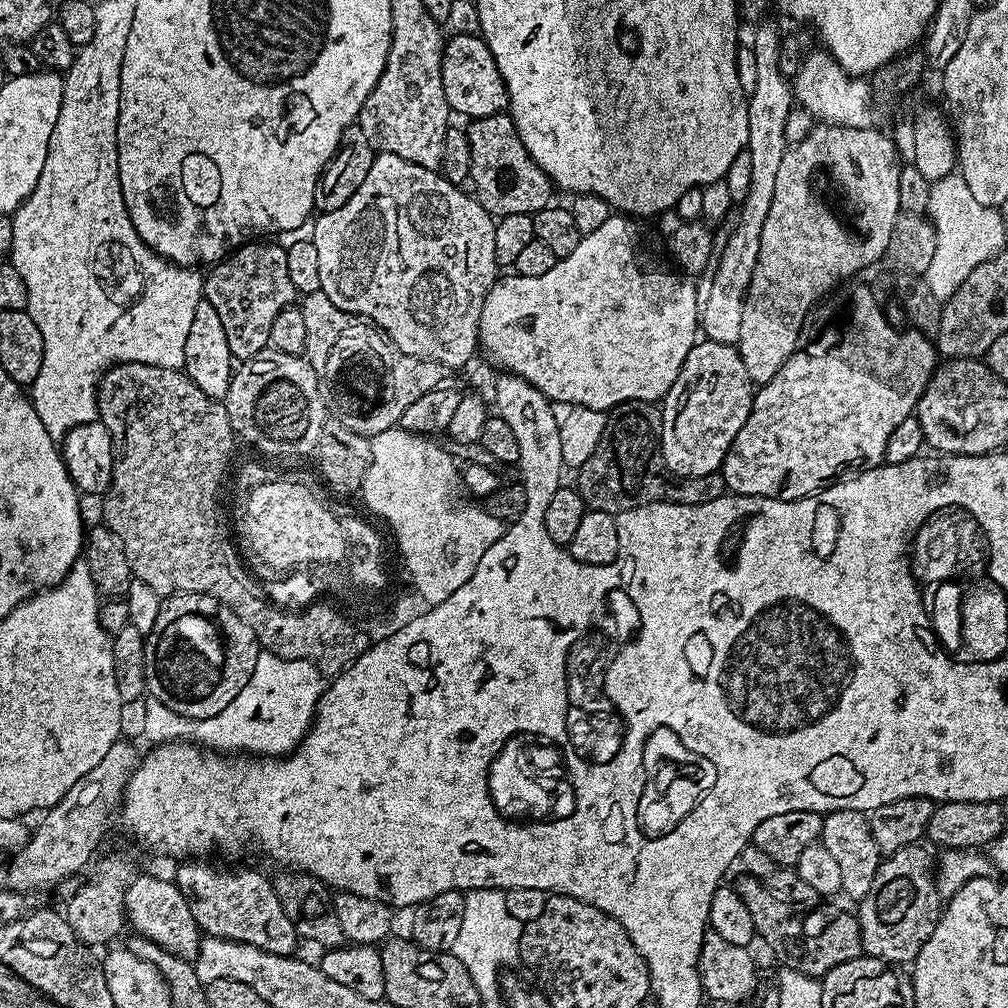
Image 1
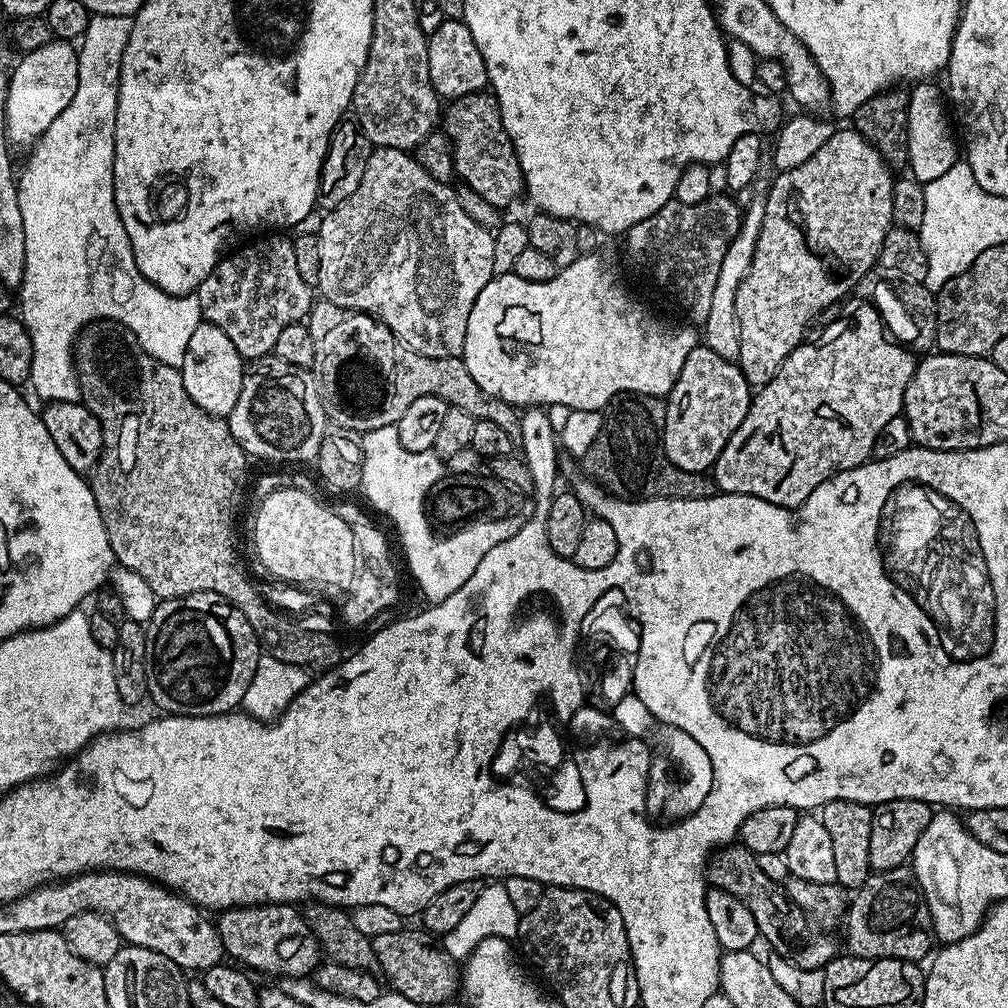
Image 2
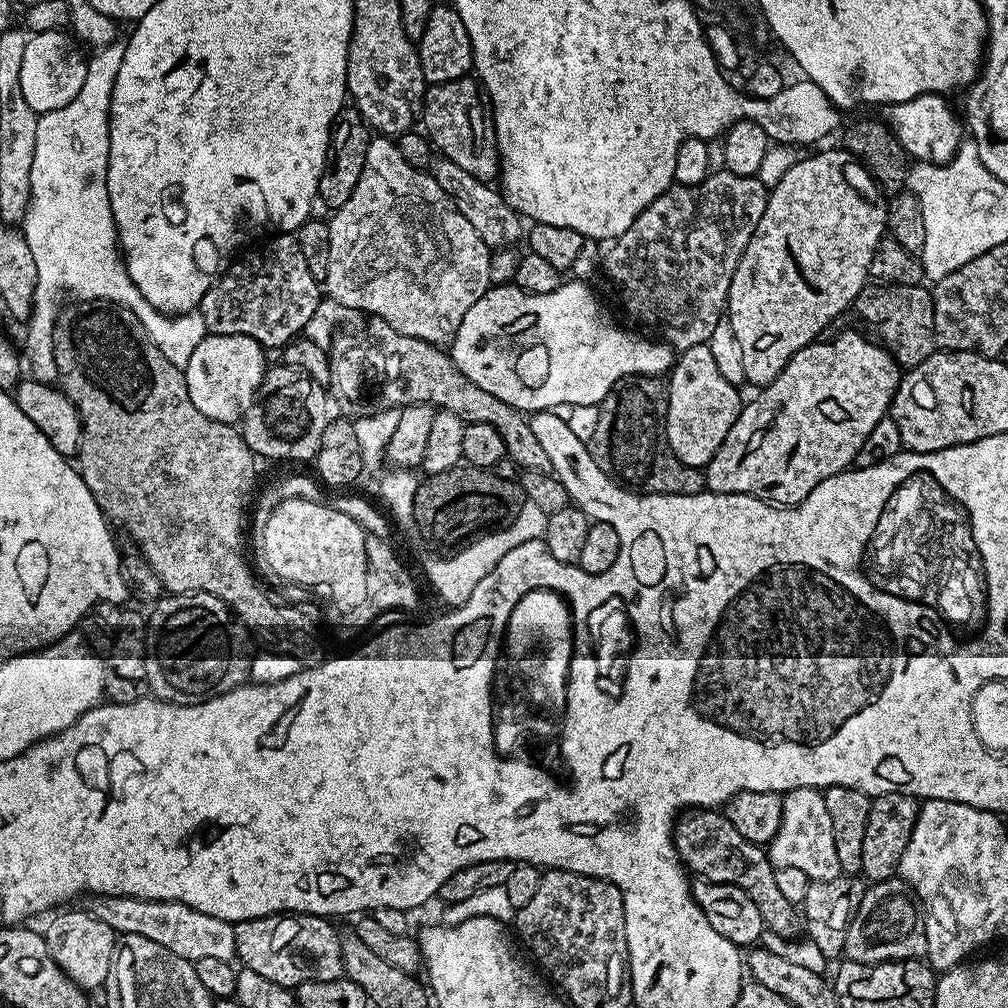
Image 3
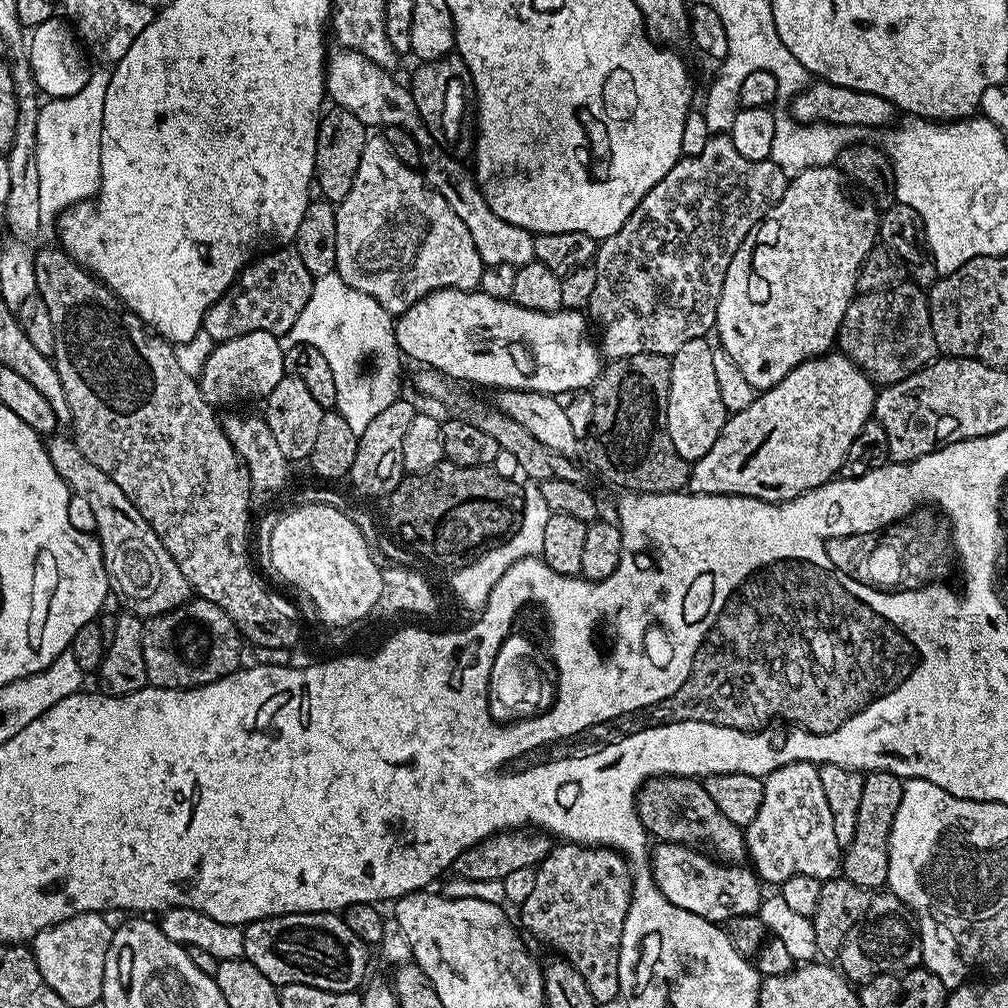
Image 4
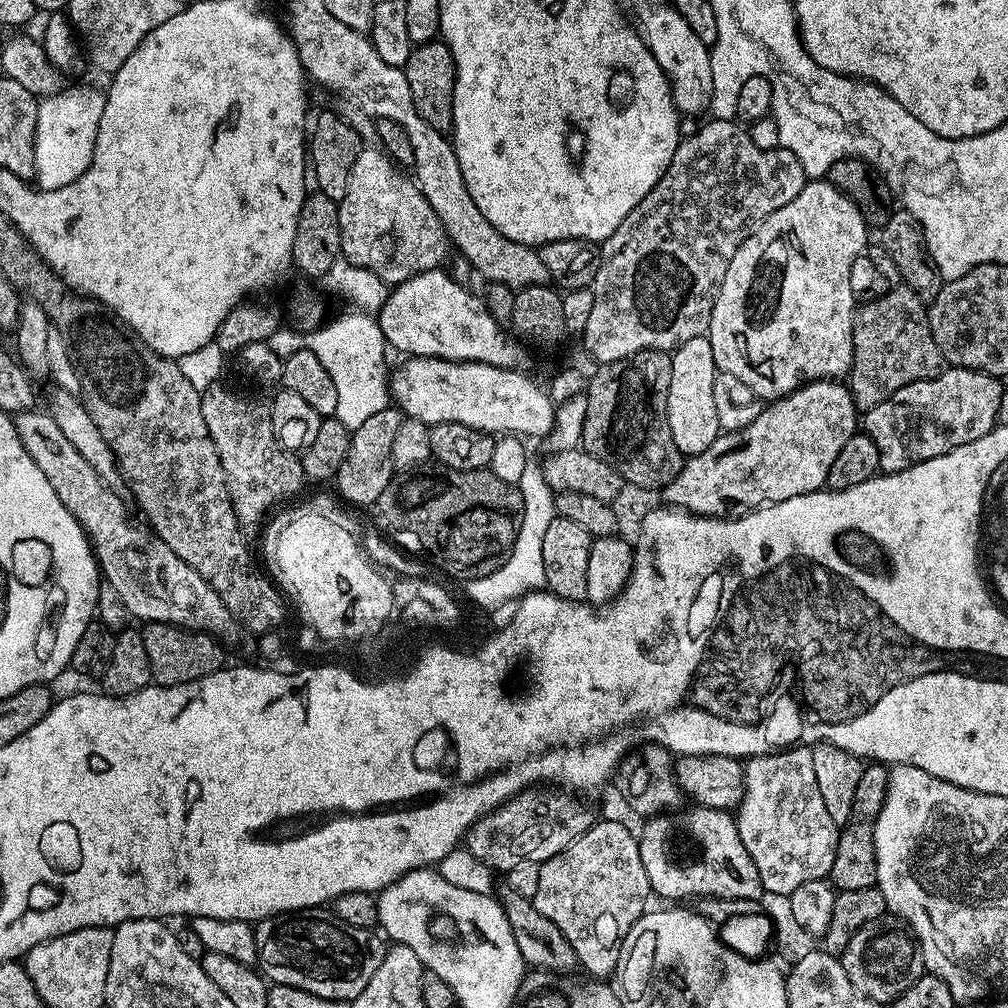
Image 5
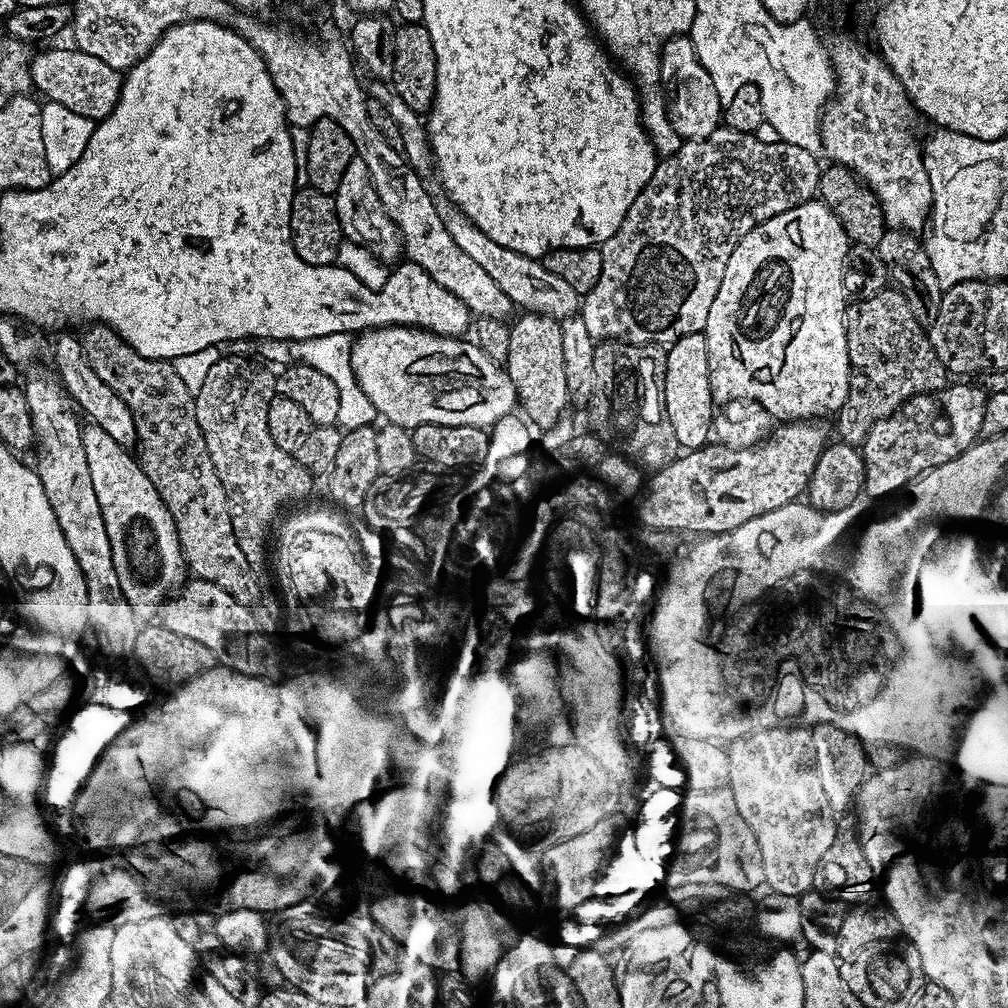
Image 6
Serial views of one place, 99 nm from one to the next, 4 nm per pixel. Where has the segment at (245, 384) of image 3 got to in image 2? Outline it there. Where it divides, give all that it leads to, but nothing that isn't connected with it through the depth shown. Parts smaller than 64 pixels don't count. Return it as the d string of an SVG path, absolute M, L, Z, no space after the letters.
M203 321L195 328L186 346L181 372L186 392L196 405L201 406L211 416L226 418L238 402L245 371L243 357L222 330L208 321Z

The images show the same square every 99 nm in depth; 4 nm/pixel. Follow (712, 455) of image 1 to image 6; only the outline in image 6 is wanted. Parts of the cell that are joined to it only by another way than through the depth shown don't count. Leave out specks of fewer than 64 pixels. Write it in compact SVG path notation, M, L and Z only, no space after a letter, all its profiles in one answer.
M695 332L678 338L667 349L667 354L664 409L670 418L670 426L674 426L674 438L678 438L681 449L703 448L714 432L714 401L704 333Z

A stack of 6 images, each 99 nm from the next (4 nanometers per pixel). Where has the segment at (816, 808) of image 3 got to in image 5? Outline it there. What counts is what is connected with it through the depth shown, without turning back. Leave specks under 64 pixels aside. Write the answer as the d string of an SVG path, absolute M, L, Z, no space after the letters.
M799 744L781 749L778 753L749 757L744 764L744 797L734 815L742 846L746 846L746 854L754 858L754 866L758 866L758 878L762 878L765 892L789 896L805 882L823 880L831 873L840 828L834 818L830 818L822 802L822 793L815 780L811 747Z

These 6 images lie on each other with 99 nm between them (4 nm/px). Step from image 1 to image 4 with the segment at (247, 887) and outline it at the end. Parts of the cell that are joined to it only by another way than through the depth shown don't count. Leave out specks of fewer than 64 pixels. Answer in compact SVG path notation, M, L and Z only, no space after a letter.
M291 912L285 916L255 920L245 925L243 948L243 957L262 970L262 974L266 974L266 978L277 986L301 984L318 986L318 990L331 992L354 992L365 983L364 975L368 972L369 945L364 944L362 938L350 930L350 926L346 926L343 915L335 912Z

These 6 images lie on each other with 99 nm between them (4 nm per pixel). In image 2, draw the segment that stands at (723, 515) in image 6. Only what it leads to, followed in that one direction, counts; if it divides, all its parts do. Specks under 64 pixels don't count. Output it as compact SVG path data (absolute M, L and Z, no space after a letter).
M870 302L863 303L853 310L852 317L841 326L840 333L829 344L801 342L789 354L786 362L782 362L782 366L776 371L774 378L753 395L752 405L748 408L746 418L742 418L742 426L738 426L738 430L734 430L734 434L730 434L730 442L726 442L722 454L718 454L714 465L714 479L716 487L721 493L730 496L742 494L762 498L766 502L777 504L779 508L799 508L800 504L806 502L806 498L810 498L810 494L814 494L814 490L818 490L818 486L822 486L822 482L826 482L831 476L868 463L874 450L874 438L878 438L882 426L886 426L886 422L890 422L890 418L901 415L906 386L914 374L918 360L917 357L912 357L915 355L905 345L897 344L890 339L884 327L884 319L880 317L880 311Z

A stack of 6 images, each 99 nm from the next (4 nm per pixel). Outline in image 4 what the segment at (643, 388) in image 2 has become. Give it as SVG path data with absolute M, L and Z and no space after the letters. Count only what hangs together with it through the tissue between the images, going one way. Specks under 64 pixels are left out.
M443 288L437 292L431 292L428 296L423 296L418 302L414 302L414 306L410 306L410 310L399 313L395 317L394 323L396 325L396 345L400 347L401 353L407 359L409 356L410 359L417 360L417 365L438 370L457 382L469 380L472 384L481 384L484 388L492 388L491 390L522 390L523 392L537 392L560 398L563 397L563 392L576 394L581 390L591 389L602 371L602 353L597 341L593 337L592 340L588 337L589 321L586 319L585 313L580 310L561 310L558 312L526 310L522 306L512 303L511 299L490 298L490 294L479 290L463 292L457 288Z

